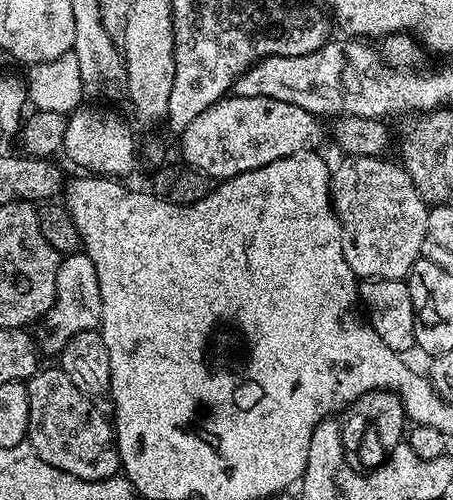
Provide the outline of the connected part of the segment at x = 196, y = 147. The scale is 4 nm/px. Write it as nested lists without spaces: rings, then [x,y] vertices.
[[[226,95],[216,101],[207,111],[195,115],[187,128],[179,134],[184,164],[205,175],[209,179],[224,179],[243,175],[252,169],[275,163],[275,159],[287,159],[296,153],[313,151],[321,141],[321,125],[316,116],[295,103],[279,103],[279,99],[247,99],[236,95]]]

